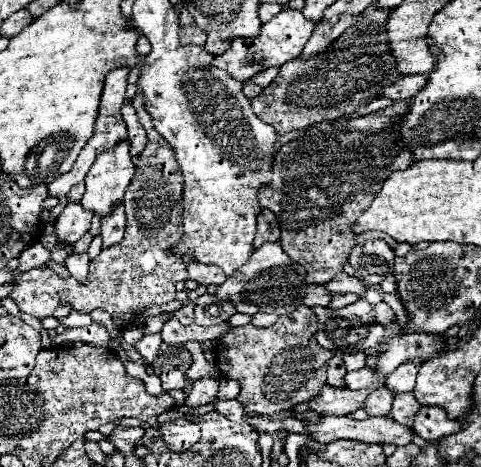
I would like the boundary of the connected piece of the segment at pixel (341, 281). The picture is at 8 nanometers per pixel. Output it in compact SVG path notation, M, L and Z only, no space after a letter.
M344 271L336 273L336 277L334 277L330 283L326 283L324 287L326 287L330 293L354 293L354 295L358 295L358 297L364 297L364 295L366 295L366 289L368 289L360 279L350 277L350 275L346 275Z

